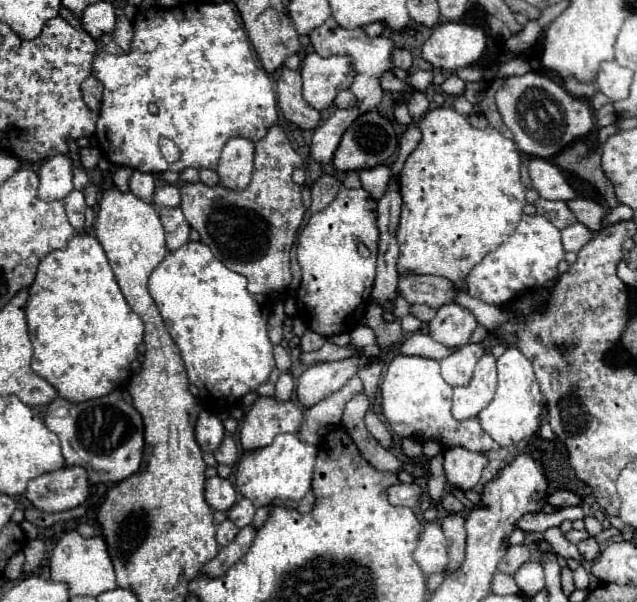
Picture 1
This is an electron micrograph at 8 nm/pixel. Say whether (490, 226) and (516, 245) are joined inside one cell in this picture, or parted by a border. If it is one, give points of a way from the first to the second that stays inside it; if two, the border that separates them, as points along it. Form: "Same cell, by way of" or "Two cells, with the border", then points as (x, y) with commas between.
Two cells, with the border (465, 288), (464, 283), (468, 271), (471, 271), (473, 266), (479, 264), (489, 252), (496, 250), (508, 237), (511, 237), (524, 215)

